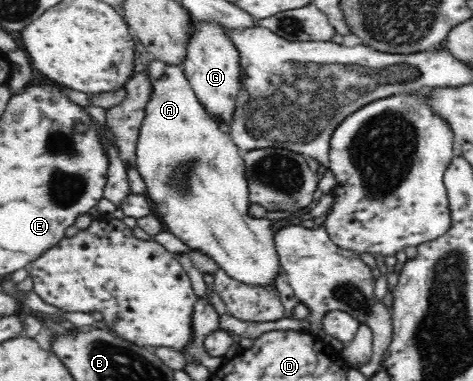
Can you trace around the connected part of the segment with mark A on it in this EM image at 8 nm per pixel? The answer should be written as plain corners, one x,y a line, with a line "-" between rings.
153,59
148,66
148,76
149,80
151,80
151,86
153,86
153,93
151,93
149,101
146,103
145,119
139,129
139,137
135,149
135,168
139,174
141,174
143,182
145,182
145,187
147,188
147,193
145,193
145,195
152,204
154,214
165,226
165,230
173,233
173,235
176,235
179,239
181,239
181,241
183,241
190,250
201,250
201,252
207,254
207,256
217,262
218,268
221,268
221,271
225,272
225,274
227,274
230,278
233,278
243,284
263,286
263,288
266,288
267,286
275,286
275,278
277,277
277,273
280,272
280,261
276,245
274,244
273,225
282,220
293,220
293,218
299,217
303,211
300,209
291,212
289,217
279,219
278,221
270,221
270,219
266,217
253,218
249,216
249,190
248,181
245,179
245,166
244,159
242,158
242,152
236,146
236,143
232,140
230,135
227,132
223,132
223,129
220,128
217,121
206,112
204,105
200,104
198,97
193,92
191,85
186,79
182,66
168,65
163,61

